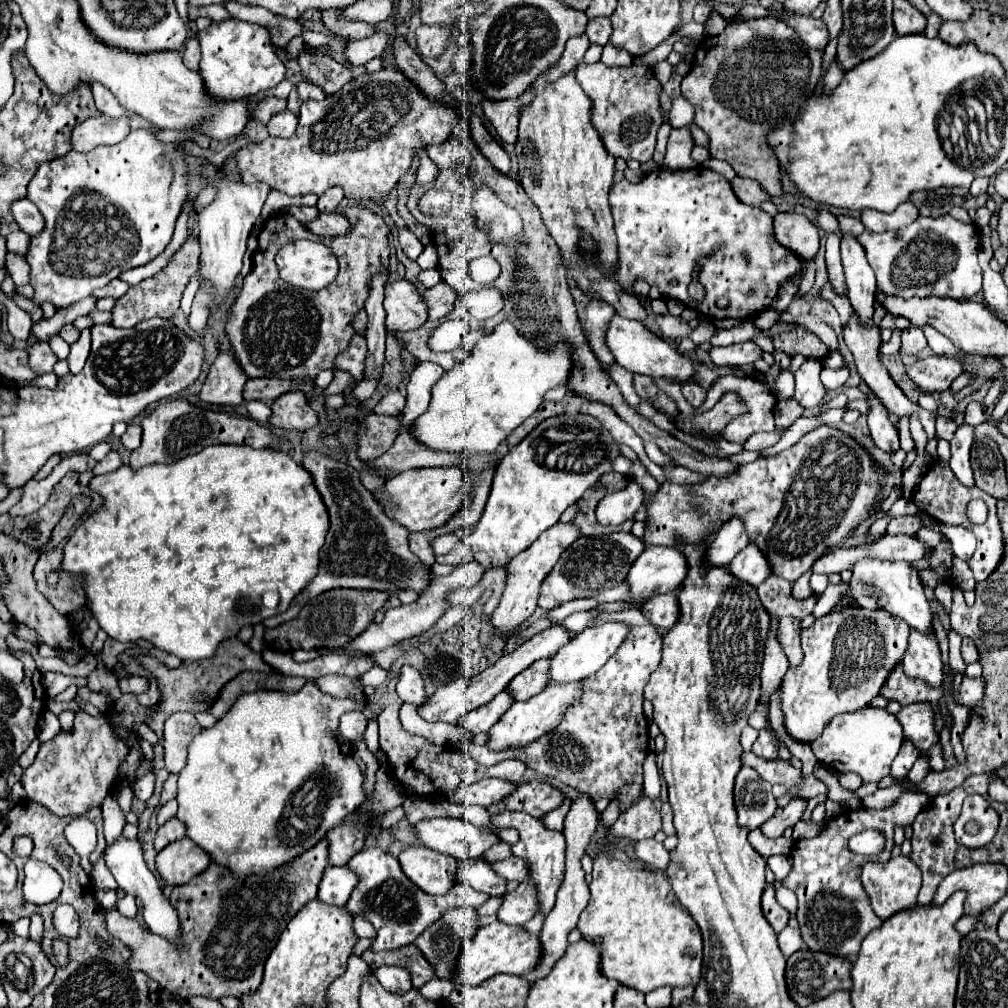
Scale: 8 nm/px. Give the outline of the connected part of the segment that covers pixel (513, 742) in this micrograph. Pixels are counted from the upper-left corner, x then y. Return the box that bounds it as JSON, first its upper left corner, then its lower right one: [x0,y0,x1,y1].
[487,684,579,752]

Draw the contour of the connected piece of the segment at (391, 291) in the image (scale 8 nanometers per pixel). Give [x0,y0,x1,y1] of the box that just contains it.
[383,280,427,332]

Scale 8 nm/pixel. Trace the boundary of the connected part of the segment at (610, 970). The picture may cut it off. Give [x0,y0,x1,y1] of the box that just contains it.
[577,852,701,994]

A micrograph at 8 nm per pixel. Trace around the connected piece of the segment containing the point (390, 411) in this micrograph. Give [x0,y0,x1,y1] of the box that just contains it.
[373,392,405,416]

